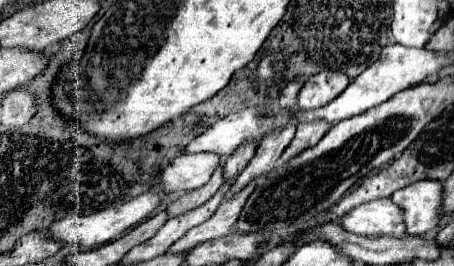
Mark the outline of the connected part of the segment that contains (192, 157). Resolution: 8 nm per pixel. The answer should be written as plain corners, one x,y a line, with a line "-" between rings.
181,154
163,170
159,188
171,192
191,192
205,186
225,158
221,154

